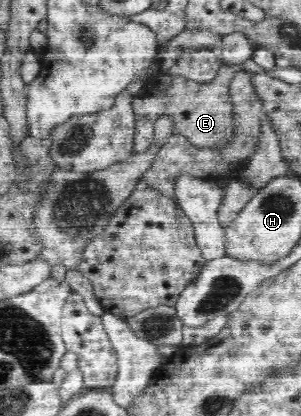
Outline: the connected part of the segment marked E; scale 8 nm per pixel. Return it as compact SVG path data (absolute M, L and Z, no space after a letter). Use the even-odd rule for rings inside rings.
M221 65L215 79L201 84L183 76L171 78L171 85L165 90L149 89L141 91L133 98L132 108L137 121L155 122L157 118L171 118L179 138L201 148L221 148L232 135L232 103L229 101L228 87L237 70L229 65Z

